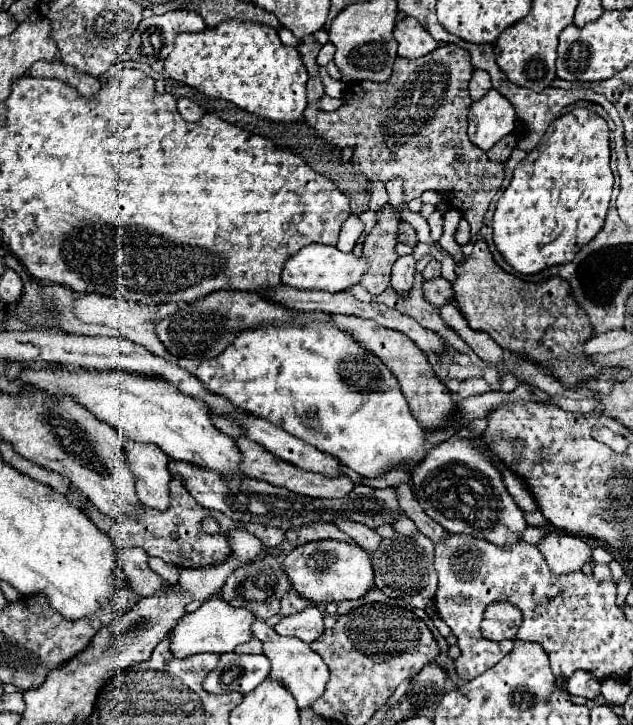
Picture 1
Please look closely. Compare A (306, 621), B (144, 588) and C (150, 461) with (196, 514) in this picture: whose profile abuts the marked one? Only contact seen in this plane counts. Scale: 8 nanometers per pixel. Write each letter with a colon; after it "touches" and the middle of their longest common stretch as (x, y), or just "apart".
A: apart
B: touches (136, 546)
C: touches (169, 497)

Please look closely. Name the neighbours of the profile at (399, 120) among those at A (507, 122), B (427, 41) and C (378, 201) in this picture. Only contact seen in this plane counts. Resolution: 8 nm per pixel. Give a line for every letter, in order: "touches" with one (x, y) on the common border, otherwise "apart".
A: touches (467, 131)
B: touches (419, 56)
C: touches (379, 181)

